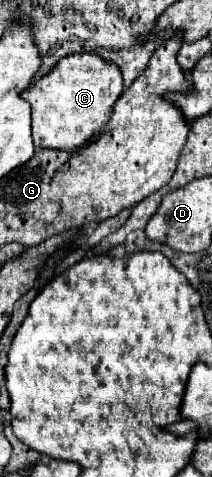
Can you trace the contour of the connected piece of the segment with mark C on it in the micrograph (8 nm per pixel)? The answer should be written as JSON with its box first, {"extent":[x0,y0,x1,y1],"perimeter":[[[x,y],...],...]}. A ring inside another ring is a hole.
{"extent":[22,53,122,149],"perimeter":[[[94,53],[68,55],[40,81],[32,83],[22,97],[32,105],[32,139],[36,147],[76,149],[88,143],[112,117],[114,103],[122,95],[122,71],[116,63]]]}

